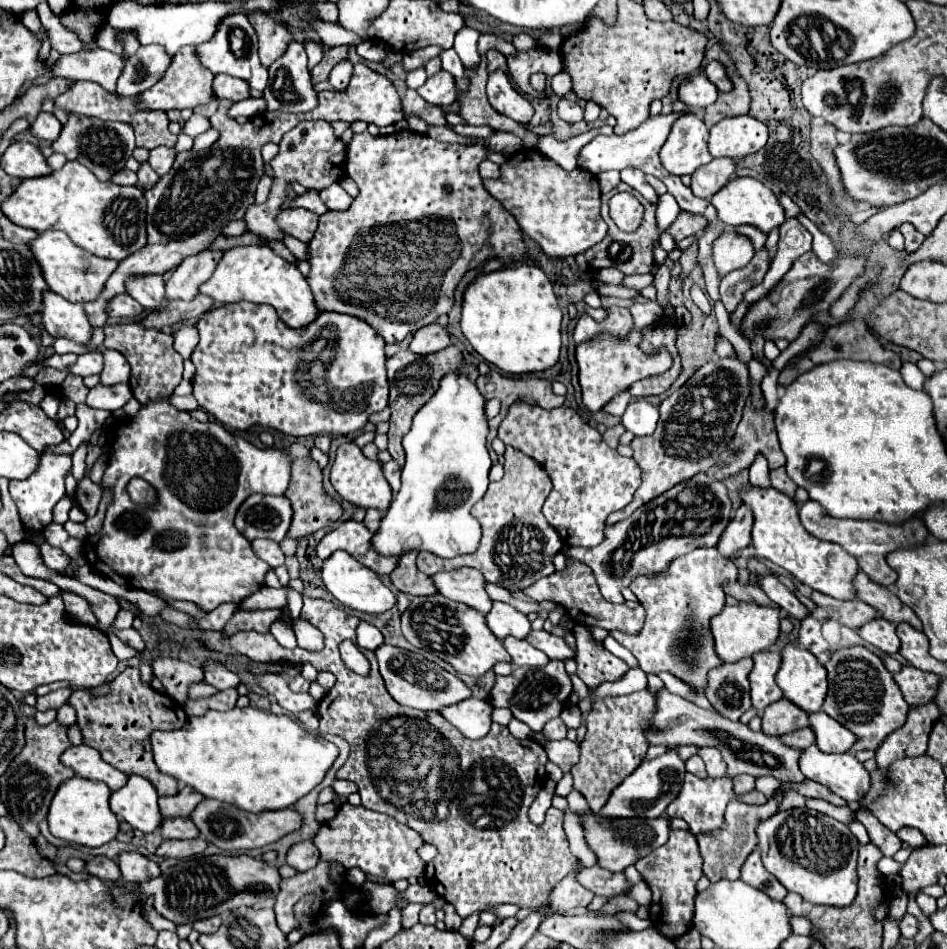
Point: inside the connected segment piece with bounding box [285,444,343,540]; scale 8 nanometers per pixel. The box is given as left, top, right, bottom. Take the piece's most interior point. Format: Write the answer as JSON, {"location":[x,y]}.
{"location":[313,509]}

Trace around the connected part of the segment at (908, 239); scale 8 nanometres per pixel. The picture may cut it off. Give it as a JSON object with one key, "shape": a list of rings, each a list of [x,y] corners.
{"shape":[[[903,224],[903,226],[899,228],[899,232],[901,232],[903,238],[905,238],[905,252],[915,252],[915,250],[921,246],[921,242],[925,240],[923,234],[919,234],[913,226],[907,226],[907,224]]]}

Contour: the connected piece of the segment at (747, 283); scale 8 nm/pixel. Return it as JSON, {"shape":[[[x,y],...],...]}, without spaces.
{"shape":[[[763,248],[753,256],[753,260],[745,268],[733,270],[721,280],[721,302],[729,312],[729,316],[743,302],[743,294],[749,288],[763,282],[763,276],[767,274],[767,270],[769,270],[769,254]]]}

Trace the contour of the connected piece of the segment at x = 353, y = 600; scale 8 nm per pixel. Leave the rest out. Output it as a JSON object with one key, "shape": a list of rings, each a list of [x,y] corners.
{"shape":[[[335,552],[331,558],[325,560],[323,570],[321,570],[323,582],[327,586],[327,590],[345,606],[359,610],[359,612],[367,612],[367,614],[383,614],[387,610],[391,610],[397,604],[395,594],[391,592],[391,588],[387,588],[379,576],[373,574],[373,570],[367,570],[367,566],[363,566],[361,562],[357,562],[353,556],[343,554],[343,552]]]}

